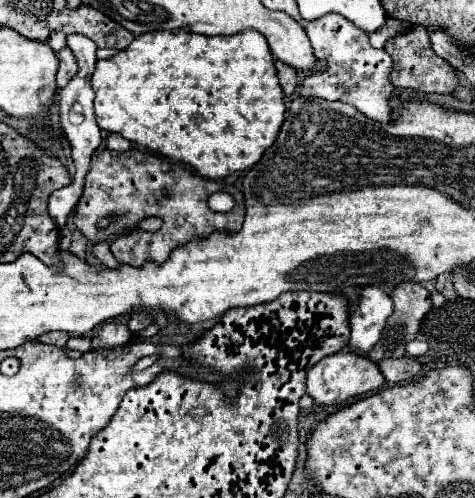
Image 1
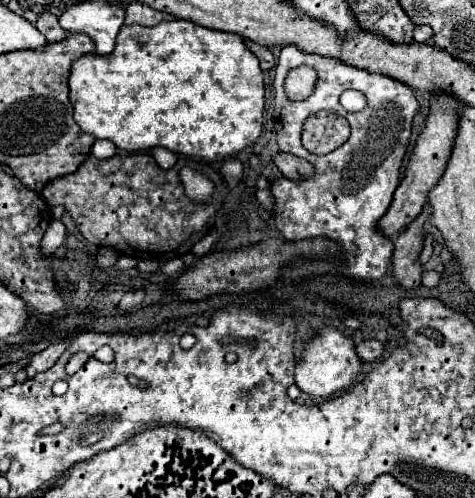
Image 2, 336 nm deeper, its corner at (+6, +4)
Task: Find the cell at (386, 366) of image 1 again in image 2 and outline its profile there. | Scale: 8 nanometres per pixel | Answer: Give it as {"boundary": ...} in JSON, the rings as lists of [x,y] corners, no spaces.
{"boundary":[[[375,339],[364,340],[356,345],[356,353],[358,353],[358,357],[364,363],[372,363],[372,361],[376,361],[376,359],[382,357],[384,347],[382,347],[382,343],[378,343]]]}

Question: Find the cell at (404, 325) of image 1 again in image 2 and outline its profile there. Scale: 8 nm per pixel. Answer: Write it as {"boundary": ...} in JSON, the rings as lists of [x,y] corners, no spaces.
{"boundary":[[[430,203],[424,205],[422,213],[392,239],[394,243],[394,255],[392,255],[392,269],[394,269],[394,281],[402,285],[404,289],[418,287],[422,277],[422,265],[418,261],[422,251],[422,237],[424,237],[424,225],[428,223],[432,215]]]}

